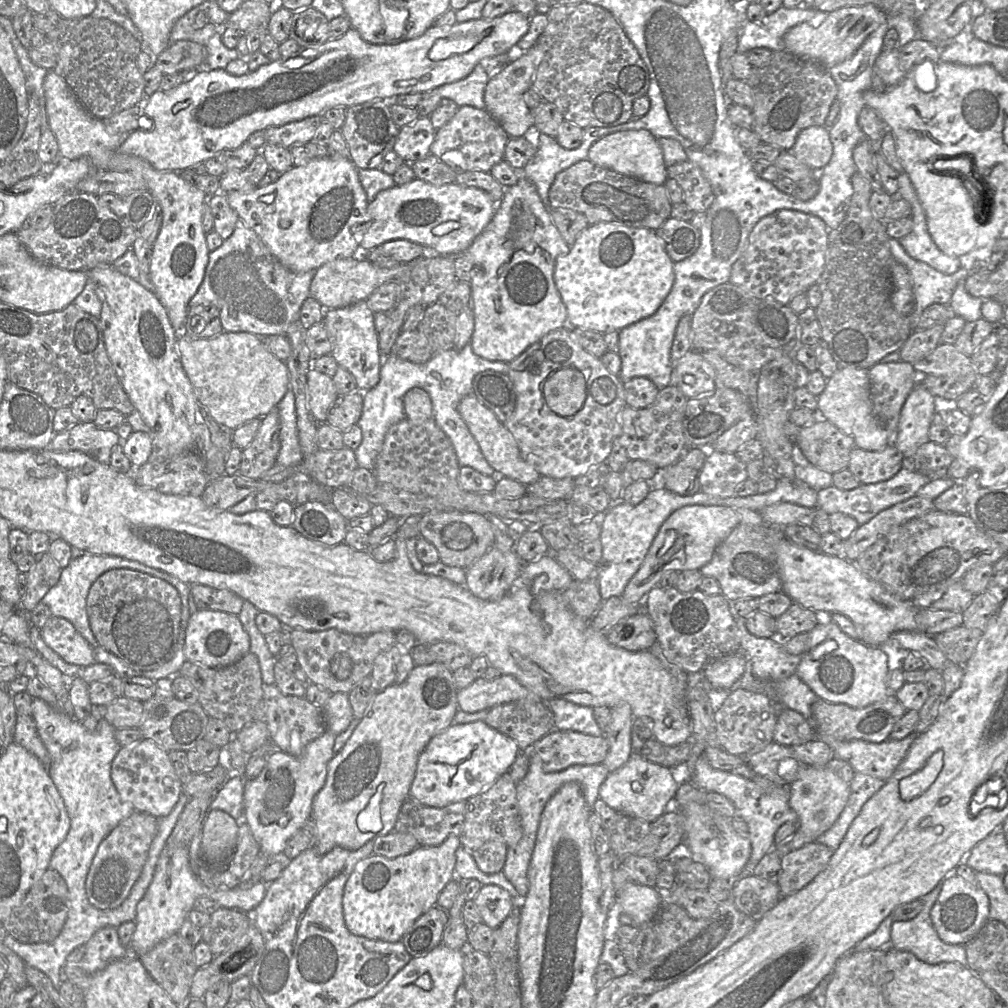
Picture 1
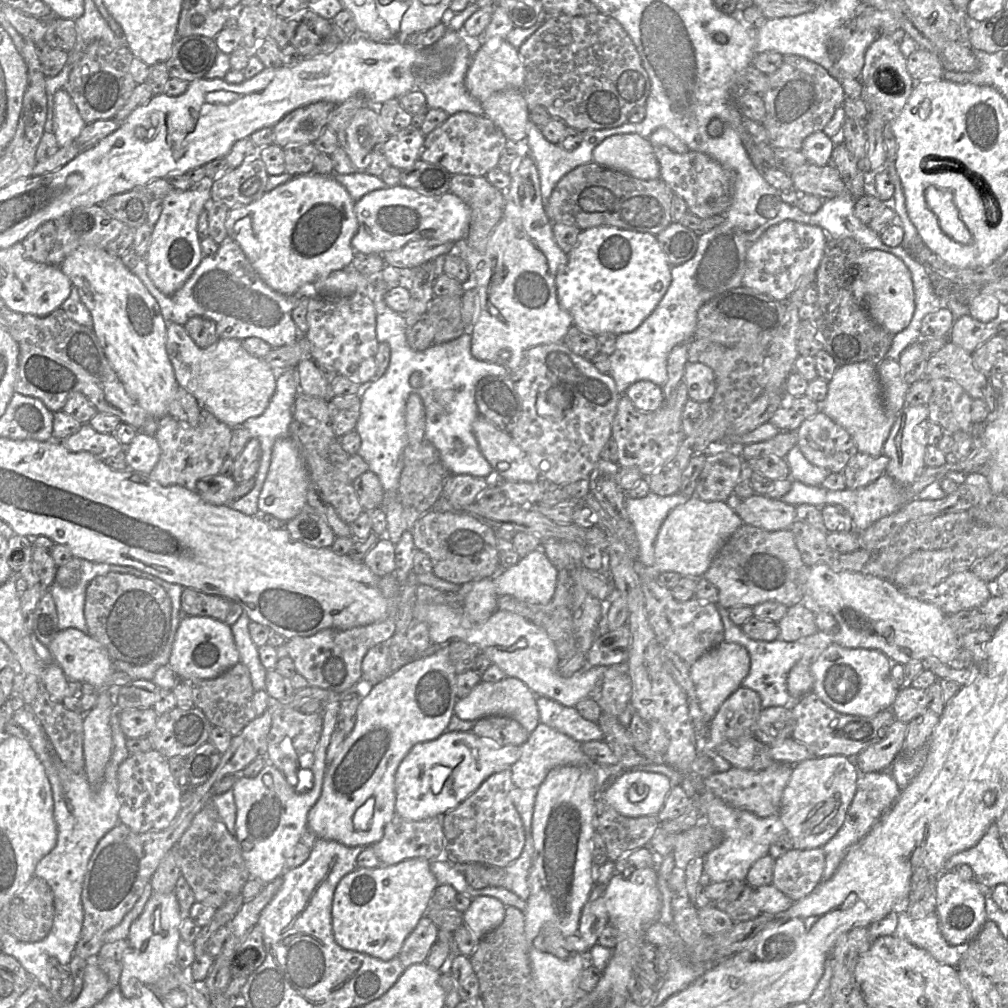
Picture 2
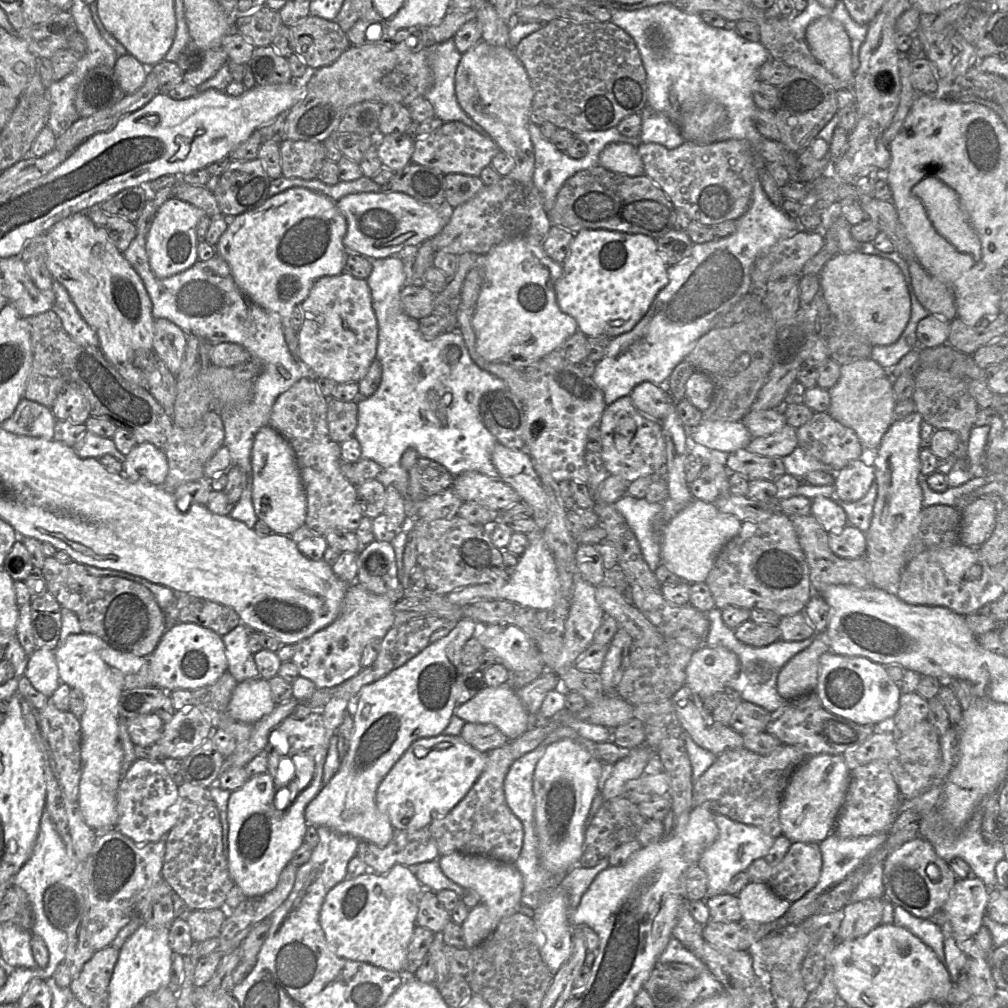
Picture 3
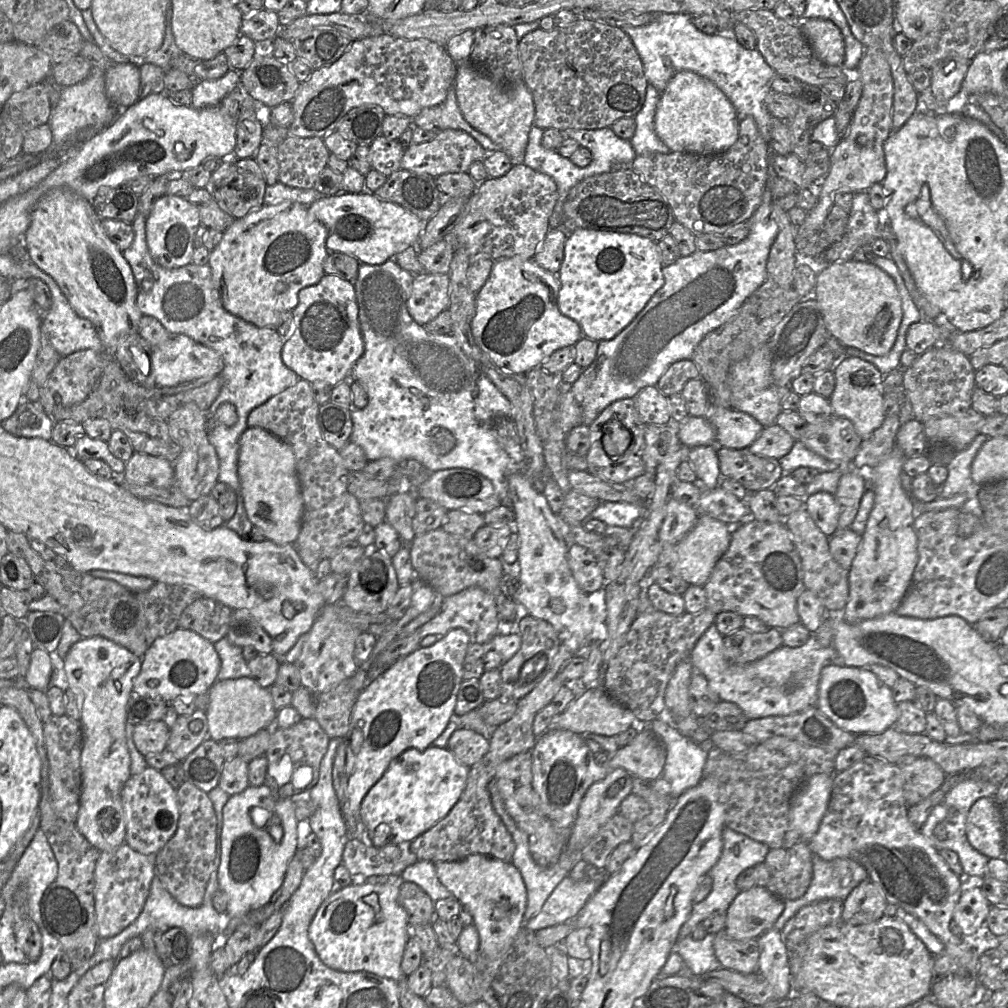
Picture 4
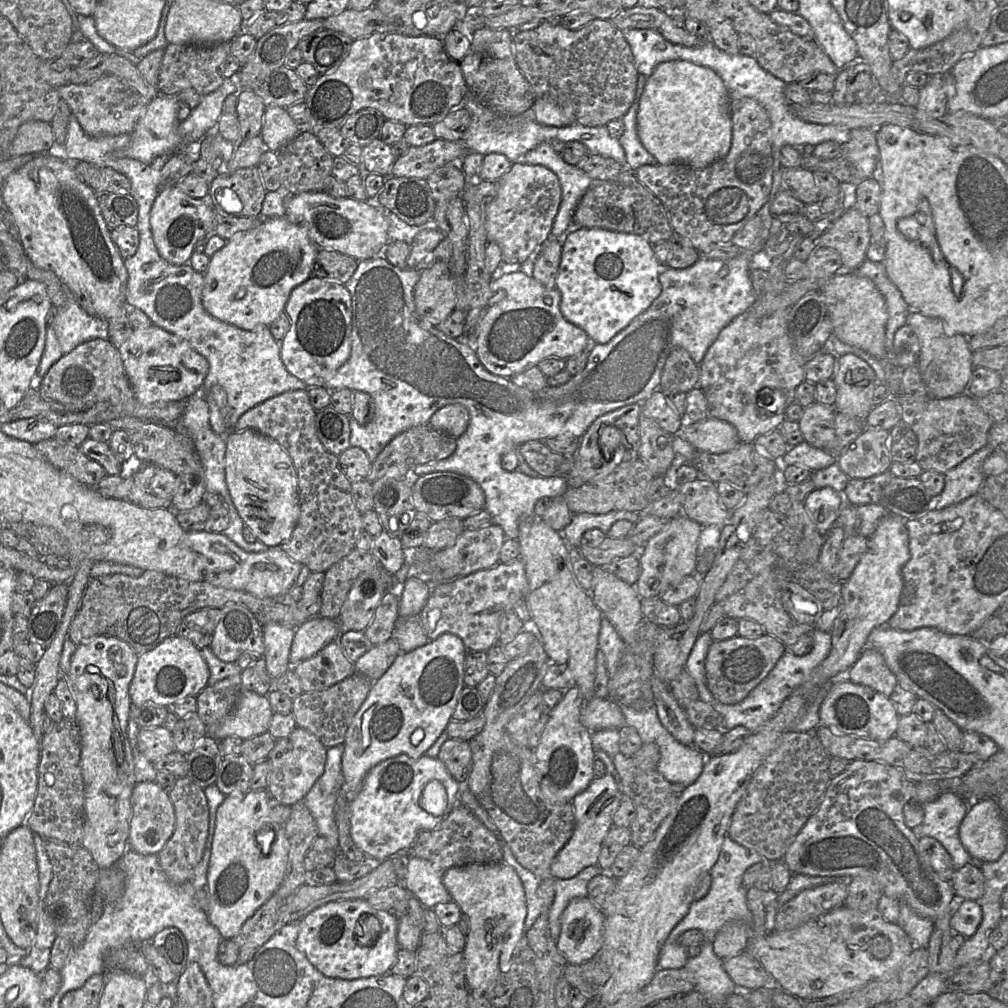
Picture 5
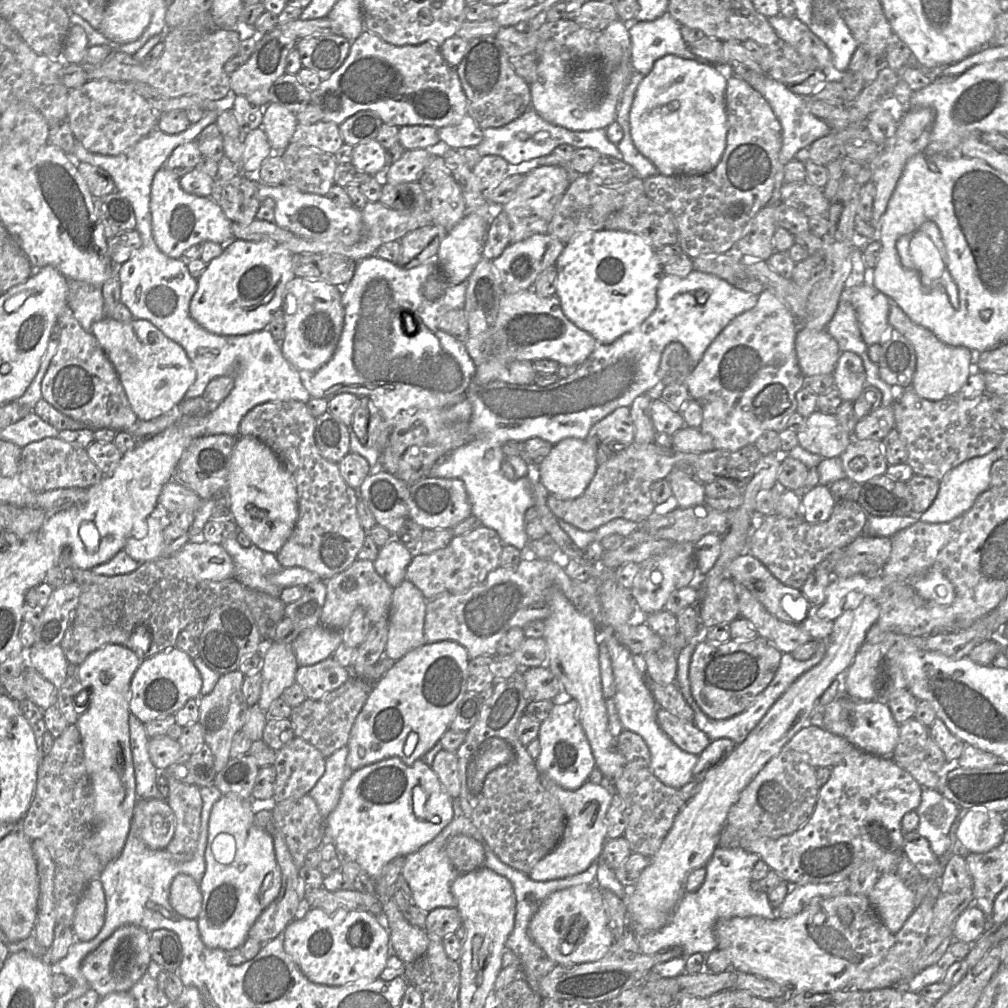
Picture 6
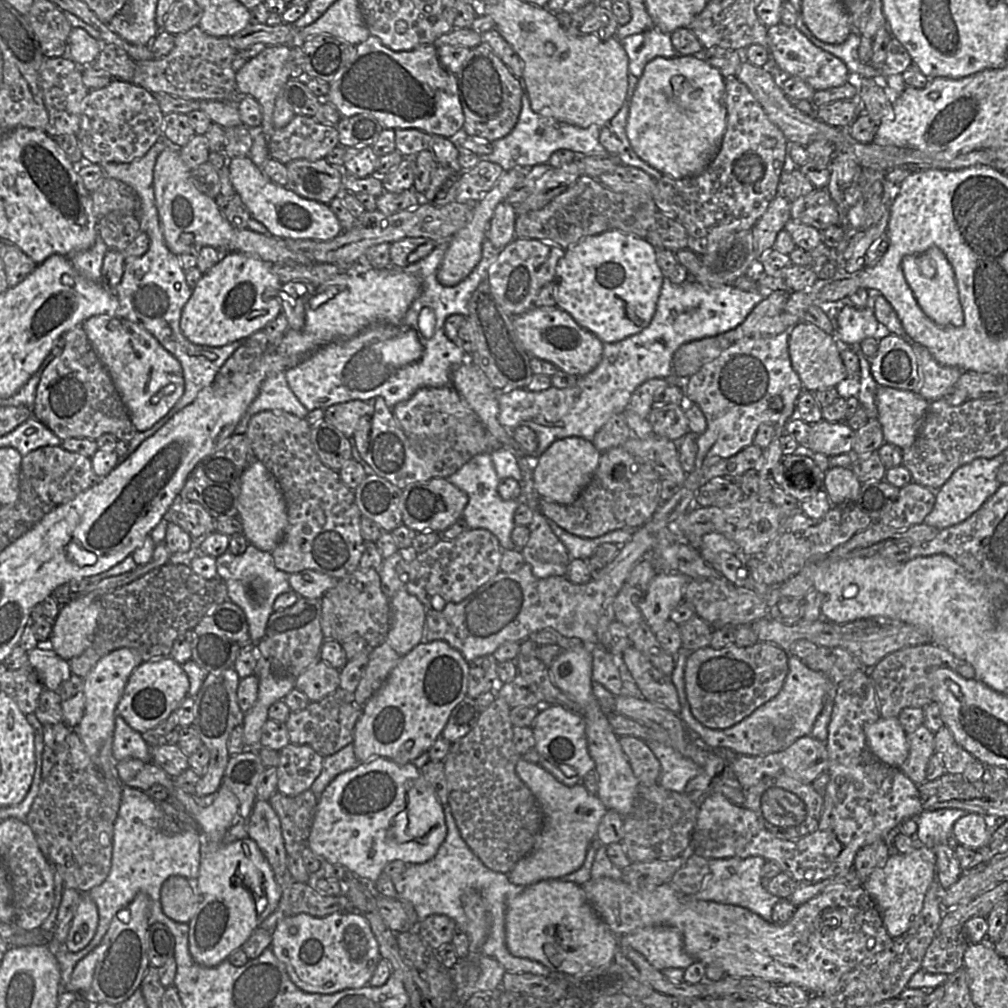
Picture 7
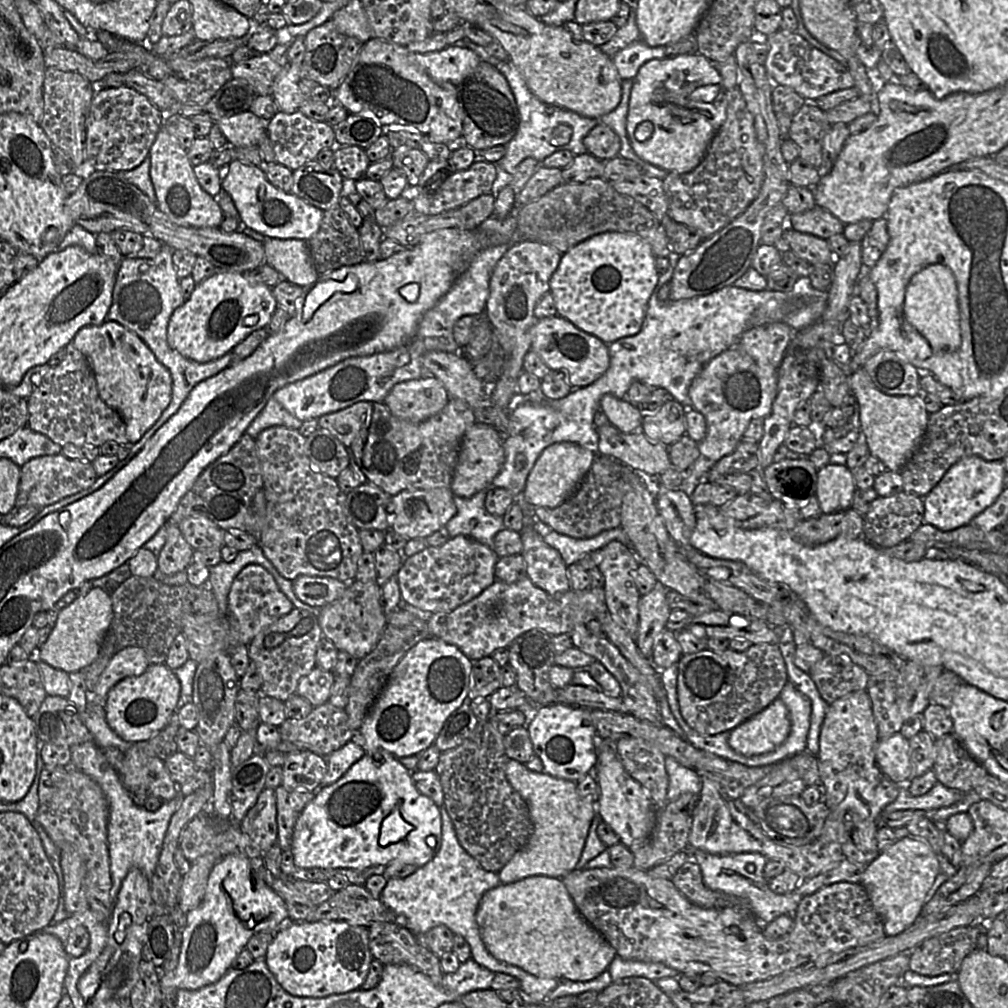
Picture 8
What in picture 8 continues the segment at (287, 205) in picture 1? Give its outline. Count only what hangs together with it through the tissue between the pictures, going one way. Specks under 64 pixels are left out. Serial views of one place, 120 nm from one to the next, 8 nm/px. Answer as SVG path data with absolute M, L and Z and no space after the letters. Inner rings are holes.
M217 271L196 284L190 297L173 311L167 326L168 345L199 363L215 360L252 332L265 327L277 306L272 288L249 282L244 273Z

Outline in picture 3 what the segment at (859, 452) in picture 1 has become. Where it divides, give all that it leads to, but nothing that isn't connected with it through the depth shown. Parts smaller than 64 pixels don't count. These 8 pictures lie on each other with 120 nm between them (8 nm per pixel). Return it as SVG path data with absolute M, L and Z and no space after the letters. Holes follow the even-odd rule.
M875 451L867 453L836 472L834 499L856 502L866 495L875 481L875 469L871 464L874 454Z

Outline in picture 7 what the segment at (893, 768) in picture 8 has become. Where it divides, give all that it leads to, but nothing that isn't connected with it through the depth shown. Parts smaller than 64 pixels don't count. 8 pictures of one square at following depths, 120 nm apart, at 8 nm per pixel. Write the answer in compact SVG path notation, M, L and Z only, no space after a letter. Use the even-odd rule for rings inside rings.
M879 718L864 726L867 744L882 763L900 768L908 757L907 734L897 718Z

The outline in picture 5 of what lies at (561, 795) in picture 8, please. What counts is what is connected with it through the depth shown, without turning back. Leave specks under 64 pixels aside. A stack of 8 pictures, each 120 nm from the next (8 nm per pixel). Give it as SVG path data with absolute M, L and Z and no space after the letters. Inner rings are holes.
M605 773L601 777L594 777L584 791L573 797L571 802L574 808L575 827L570 839L551 863L551 874L555 878L572 878L585 867L597 864L601 844L613 825L613 816L623 794L621 779L618 785L611 774Z

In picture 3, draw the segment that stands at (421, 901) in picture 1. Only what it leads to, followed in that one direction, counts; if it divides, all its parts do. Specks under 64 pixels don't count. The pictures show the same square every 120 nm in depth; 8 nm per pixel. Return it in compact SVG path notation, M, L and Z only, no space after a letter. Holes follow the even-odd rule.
M395 865L386 874L368 870L356 878L345 878L327 893L320 910L319 923L329 947L341 958L369 963L400 973L402 982L406 978L414 977L410 972L404 971L404 967L408 945L416 927L419 901L424 890L412 869L403 865Z

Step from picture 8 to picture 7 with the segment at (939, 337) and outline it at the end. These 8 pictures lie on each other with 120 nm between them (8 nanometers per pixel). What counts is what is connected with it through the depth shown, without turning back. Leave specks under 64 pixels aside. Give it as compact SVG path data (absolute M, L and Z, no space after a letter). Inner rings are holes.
M933 246L925 253L935 261L936 275L933 278L924 277L919 271L917 256L906 255L901 262L904 278L922 311L935 324L939 326L960 327L964 323L964 314L952 267L944 253L938 247Z

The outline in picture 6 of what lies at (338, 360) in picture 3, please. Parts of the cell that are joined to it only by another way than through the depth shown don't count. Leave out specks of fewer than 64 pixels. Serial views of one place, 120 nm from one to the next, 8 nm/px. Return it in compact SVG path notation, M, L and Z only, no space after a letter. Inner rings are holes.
M302 277L292 278L285 287L281 310L284 315L282 354L298 371L316 371L333 356L344 324L342 287L325 281Z

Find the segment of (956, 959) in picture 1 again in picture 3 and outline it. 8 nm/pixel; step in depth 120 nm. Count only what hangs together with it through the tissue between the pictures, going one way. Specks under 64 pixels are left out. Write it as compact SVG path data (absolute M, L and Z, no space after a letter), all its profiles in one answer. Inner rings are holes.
M894 906L894 924L901 926L929 946L944 963L944 935L941 928L930 919L918 918L900 906Z

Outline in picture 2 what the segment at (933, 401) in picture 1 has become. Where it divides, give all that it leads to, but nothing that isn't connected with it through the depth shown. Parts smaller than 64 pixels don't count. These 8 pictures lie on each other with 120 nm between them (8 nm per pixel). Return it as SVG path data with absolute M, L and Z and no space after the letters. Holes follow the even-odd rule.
M926 404L907 406L897 414L890 434L884 444L883 454L889 458L886 472L901 485L909 485L915 481L925 468L925 450L927 443L927 422L929 410Z

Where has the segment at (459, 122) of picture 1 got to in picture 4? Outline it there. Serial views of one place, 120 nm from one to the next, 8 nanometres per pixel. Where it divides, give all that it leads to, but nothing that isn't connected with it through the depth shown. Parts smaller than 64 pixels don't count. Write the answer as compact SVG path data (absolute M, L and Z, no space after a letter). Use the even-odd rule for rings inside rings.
M447 128L430 141L411 144L404 149L400 167L419 174L428 174L434 178L447 173L468 172L474 161L483 162L488 153L470 134L463 130Z

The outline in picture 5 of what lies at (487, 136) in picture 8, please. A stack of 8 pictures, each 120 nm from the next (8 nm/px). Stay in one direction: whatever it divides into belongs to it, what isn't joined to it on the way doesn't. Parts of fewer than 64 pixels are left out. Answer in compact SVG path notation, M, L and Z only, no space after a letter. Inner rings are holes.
M488 27L474 31L470 36L470 47L459 62L468 92L482 105L504 117L529 114L535 101L531 87L515 60L513 33L510 29Z

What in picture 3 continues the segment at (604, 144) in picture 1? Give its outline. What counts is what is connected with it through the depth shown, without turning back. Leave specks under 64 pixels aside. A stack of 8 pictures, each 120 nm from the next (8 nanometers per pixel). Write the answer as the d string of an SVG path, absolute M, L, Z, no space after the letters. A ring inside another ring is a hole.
M628 143L608 144L599 155L599 165L610 171L628 176L645 174L638 148Z

